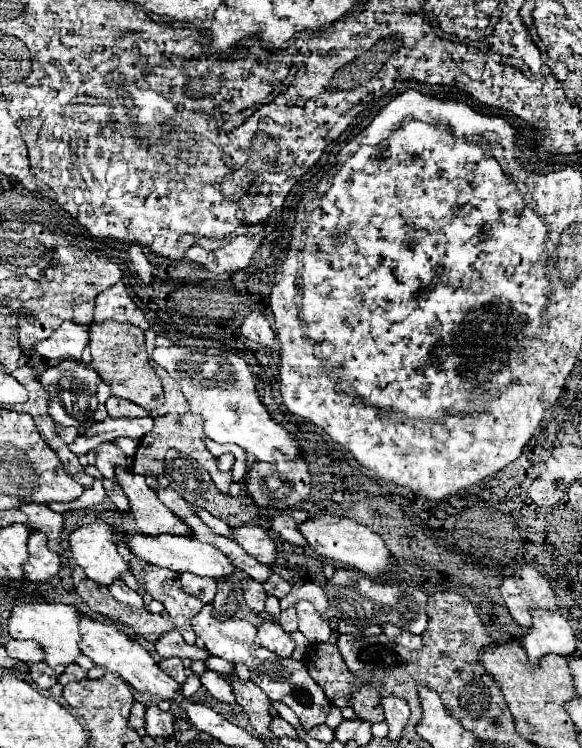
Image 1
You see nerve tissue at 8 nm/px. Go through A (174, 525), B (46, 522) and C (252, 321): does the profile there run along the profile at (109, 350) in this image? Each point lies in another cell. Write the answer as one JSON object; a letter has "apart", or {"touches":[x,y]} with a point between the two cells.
{"A":"apart","B":"apart","C":"apart"}

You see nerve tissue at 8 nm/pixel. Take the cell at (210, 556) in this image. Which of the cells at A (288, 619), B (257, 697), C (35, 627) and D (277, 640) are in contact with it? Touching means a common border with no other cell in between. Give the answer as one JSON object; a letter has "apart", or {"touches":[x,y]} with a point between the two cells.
{"A":"apart","B":"apart","C":"apart","D":"apart"}

